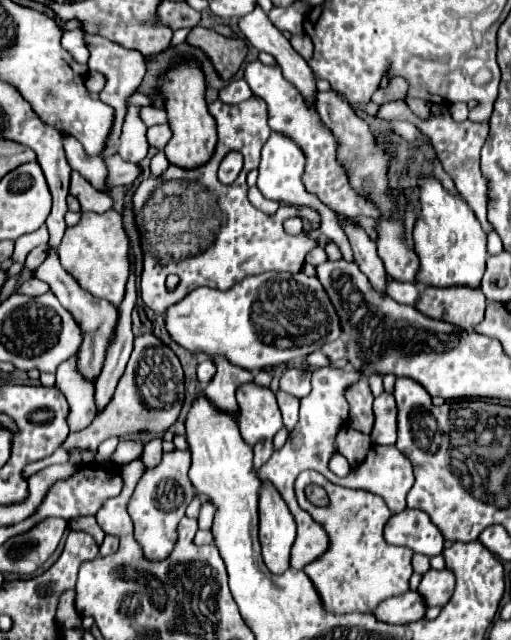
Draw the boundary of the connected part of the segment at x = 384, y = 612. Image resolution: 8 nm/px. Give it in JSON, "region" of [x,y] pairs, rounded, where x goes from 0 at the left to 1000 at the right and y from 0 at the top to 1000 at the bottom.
{"region":[[[802,922],[795,928],[759,934],[732,953],[732,959],[740,969],[759,975],[798,975],[830,966],[834,953],[838,947],[834,941],[826,941],[826,931],[818,928],[818,922]]]}

